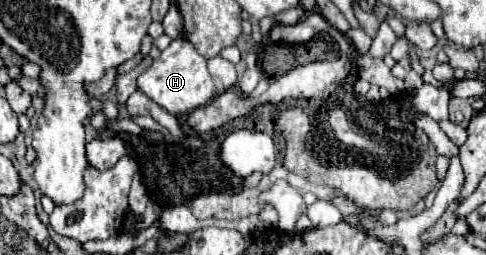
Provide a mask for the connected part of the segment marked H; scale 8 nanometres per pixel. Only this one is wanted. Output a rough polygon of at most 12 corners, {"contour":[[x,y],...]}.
{"contour":[[172,40],[138,76],[164,110],[188,114],[214,98],[206,58]]}

